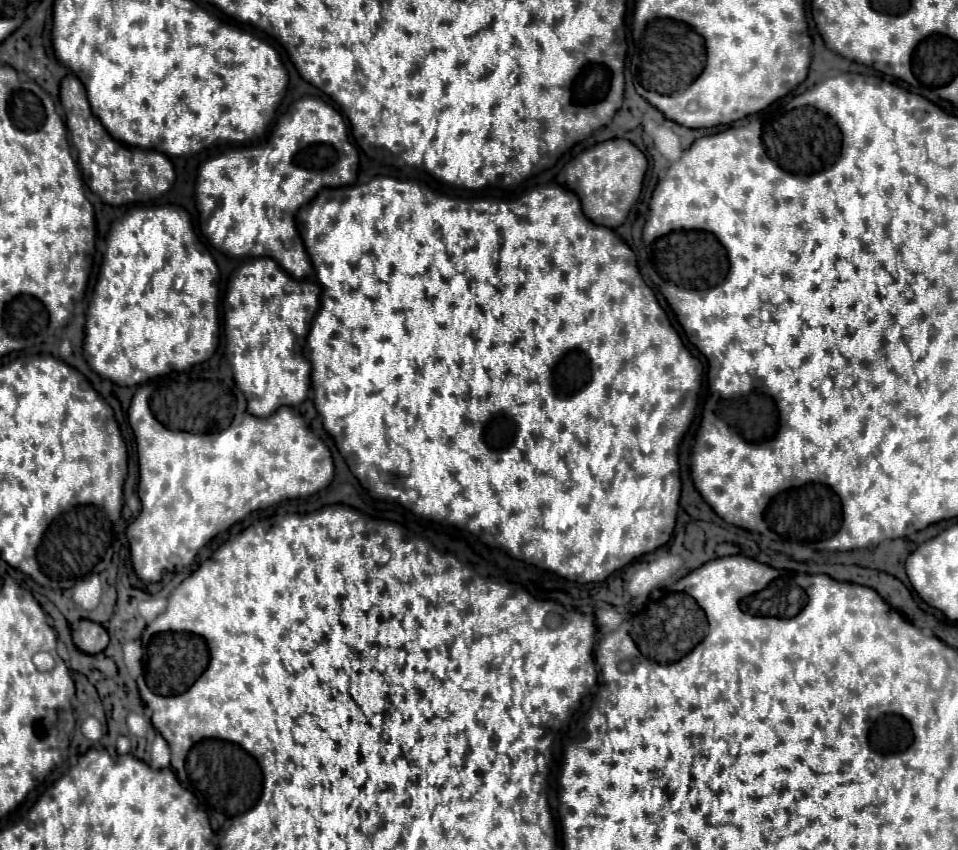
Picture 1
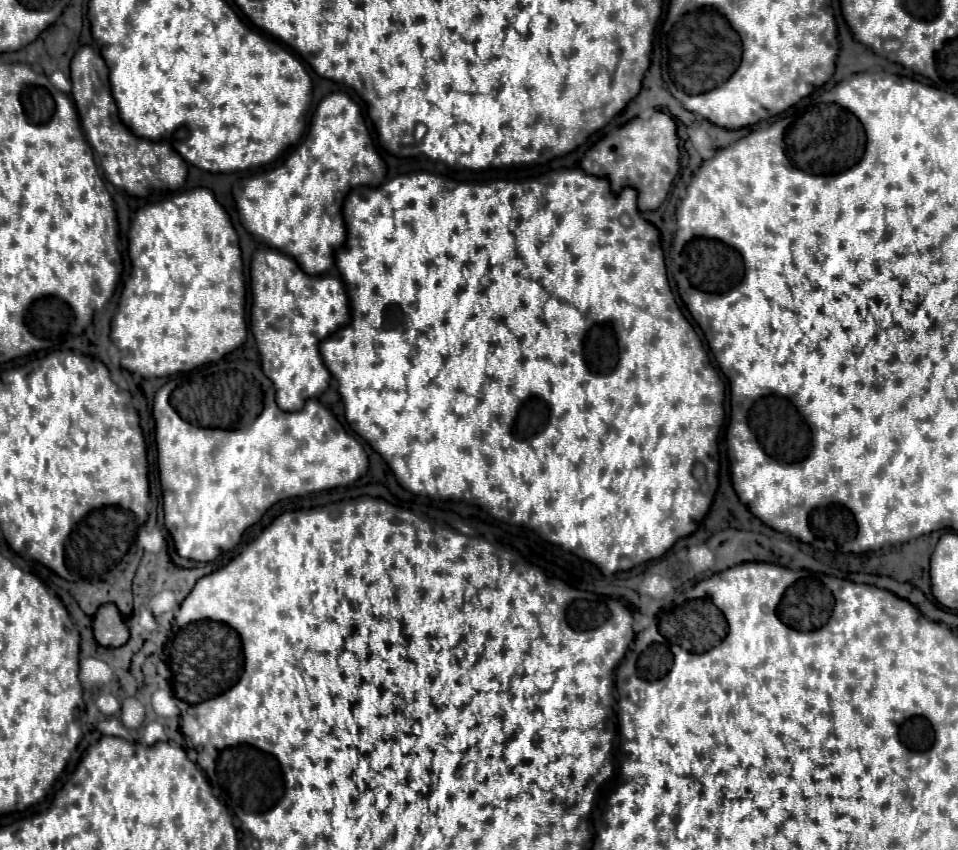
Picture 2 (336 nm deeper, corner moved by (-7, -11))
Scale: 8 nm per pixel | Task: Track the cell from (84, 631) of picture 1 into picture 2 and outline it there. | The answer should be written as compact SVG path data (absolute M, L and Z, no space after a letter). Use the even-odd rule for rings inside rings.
M114 603L102 605L94 615L94 637L102 647L120 647L128 641L130 631Z

